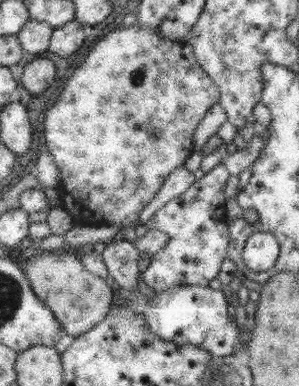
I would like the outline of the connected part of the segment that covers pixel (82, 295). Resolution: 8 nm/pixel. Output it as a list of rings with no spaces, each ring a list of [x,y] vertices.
[[[41,251],[28,261],[22,261],[19,267],[22,267],[21,273],[26,277],[34,295],[51,312],[64,333],[72,336],[83,334],[106,317],[111,306],[113,289],[106,285],[105,279],[84,269],[78,252]]]

